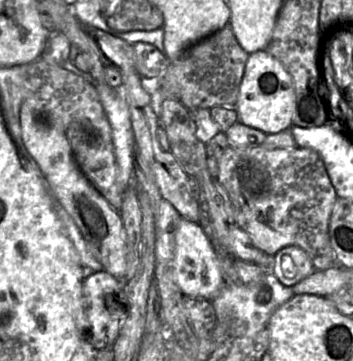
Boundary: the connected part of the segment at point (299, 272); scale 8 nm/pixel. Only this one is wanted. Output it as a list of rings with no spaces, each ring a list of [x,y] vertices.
[[[298,246],[282,248],[273,257],[272,274],[287,287],[293,287],[316,271],[308,254]]]

